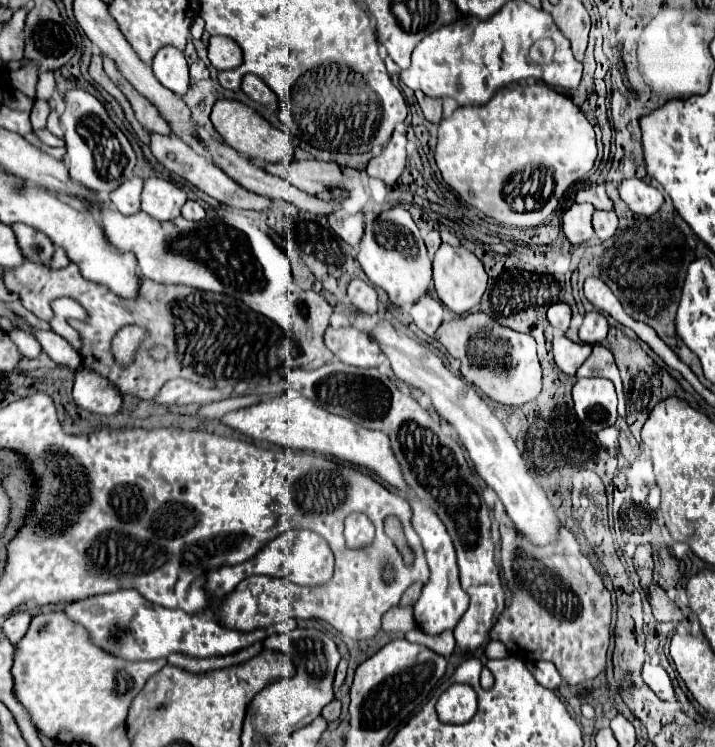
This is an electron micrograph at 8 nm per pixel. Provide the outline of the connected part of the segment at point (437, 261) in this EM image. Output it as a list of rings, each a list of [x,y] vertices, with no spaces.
[[[442,243],[440,249],[434,255],[432,261],[432,269],[434,269],[434,289],[440,297],[440,301],[456,315],[466,315],[470,309],[474,309],[480,303],[480,297],[486,291],[486,281],[488,275],[484,271],[484,265],[480,263],[480,259],[468,251],[466,247],[458,245],[452,247],[448,243]]]

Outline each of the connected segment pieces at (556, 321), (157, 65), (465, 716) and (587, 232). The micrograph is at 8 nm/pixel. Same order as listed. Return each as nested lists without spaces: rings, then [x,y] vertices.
[[[558,301],[558,303],[554,303],[554,305],[548,307],[548,321],[550,321],[550,325],[556,327],[556,329],[560,329],[562,333],[568,331],[570,317],[572,317],[572,309],[564,301]]]
[[[162,47],[152,59],[152,71],[156,79],[176,95],[184,95],[188,89],[188,63],[180,49]]]
[[[454,684],[444,691],[436,703],[442,723],[468,723],[478,709],[475,691],[466,684]]]
[[[574,203],[562,217],[562,231],[572,245],[580,245],[594,235],[592,229],[592,213],[594,207],[590,203]]]

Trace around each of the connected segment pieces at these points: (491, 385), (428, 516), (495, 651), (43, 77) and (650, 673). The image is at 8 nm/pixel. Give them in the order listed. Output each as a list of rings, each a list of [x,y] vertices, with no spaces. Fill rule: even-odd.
[[[470,313],[466,317],[444,321],[434,339],[460,361],[462,377],[492,401],[508,407],[522,407],[540,395],[542,367],[536,355],[536,341],[530,335],[512,331],[486,313]]]
[[[408,493],[408,501],[412,503],[412,509],[414,509],[412,525],[422,539],[426,559],[428,559],[428,565],[430,565],[430,581],[424,585],[422,595],[416,603],[416,625],[428,635],[440,635],[442,631],[454,629],[456,623],[460,621],[460,617],[466,613],[468,595],[460,587],[456,553],[454,553],[454,545],[452,545],[452,539],[450,539],[444,523],[438,519],[438,515],[430,507],[422,505],[412,493]]]
[[[490,640],[486,646],[486,657],[488,659],[500,659],[508,656],[508,654],[506,646],[500,641]]]
[[[44,71],[38,75],[38,82],[36,86],[37,99],[51,99],[52,91],[56,89],[56,81],[54,81],[54,73],[52,71]],[[50,79],[50,81],[48,81]]]
[[[644,667],[642,677],[644,677],[644,681],[650,685],[650,689],[656,691],[656,695],[658,695],[662,701],[670,701],[670,699],[672,699],[672,683],[670,683],[670,677],[666,677],[666,673],[654,671],[654,669],[650,669],[650,667]]]

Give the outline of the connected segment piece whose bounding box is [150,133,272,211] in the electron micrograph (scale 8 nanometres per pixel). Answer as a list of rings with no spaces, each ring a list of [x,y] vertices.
[[[150,133],[150,149],[154,153],[154,157],[172,173],[180,173],[180,177],[188,179],[192,185],[196,185],[200,191],[208,193],[210,197],[218,199],[220,203],[232,205],[232,207],[240,207],[240,209],[270,209],[272,201],[268,201],[266,197],[260,197],[256,193],[246,191],[244,187],[240,187],[234,179],[230,179],[222,169],[218,169],[214,163],[210,163],[208,157],[196,153],[192,147],[188,147],[184,141],[180,141],[180,137],[172,135],[160,135],[160,133]]]

